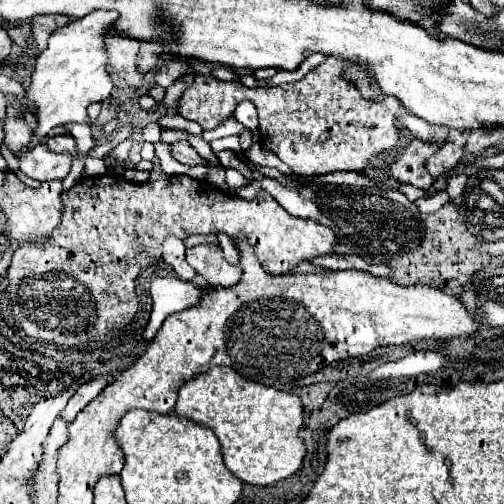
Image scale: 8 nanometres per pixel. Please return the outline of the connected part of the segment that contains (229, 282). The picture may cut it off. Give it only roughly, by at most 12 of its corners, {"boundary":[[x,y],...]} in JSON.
{"boundary":[[212,245],[186,249],[186,261],[214,287],[234,287],[242,269]]}

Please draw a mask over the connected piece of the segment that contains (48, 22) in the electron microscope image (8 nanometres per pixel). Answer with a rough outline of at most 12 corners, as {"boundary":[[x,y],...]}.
{"boundary":[[62,15],[32,19],[32,37],[38,51],[46,49],[50,31],[66,25]]}

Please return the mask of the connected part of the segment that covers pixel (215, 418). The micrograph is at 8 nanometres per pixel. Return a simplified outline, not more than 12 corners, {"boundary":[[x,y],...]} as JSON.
{"boundary":[[214,367],[176,417],[212,429],[226,467],[266,487],[304,459],[302,403]]}

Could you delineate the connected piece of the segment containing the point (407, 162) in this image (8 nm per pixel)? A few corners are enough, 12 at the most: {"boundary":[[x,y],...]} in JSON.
{"boundary":[[448,129],[434,131],[434,141],[414,137],[412,145],[388,169],[398,183],[430,189],[424,161],[446,141]]}

